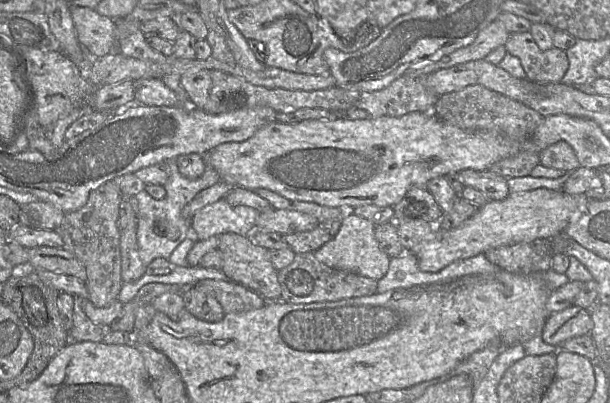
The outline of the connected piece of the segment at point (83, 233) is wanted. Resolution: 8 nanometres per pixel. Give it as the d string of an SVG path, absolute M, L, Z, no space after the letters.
M110 180L91 191L86 204L79 210L65 213L59 231L63 247L85 266L89 300L96 307L107 307L117 300L122 287L120 230L117 225L121 192L117 182Z

